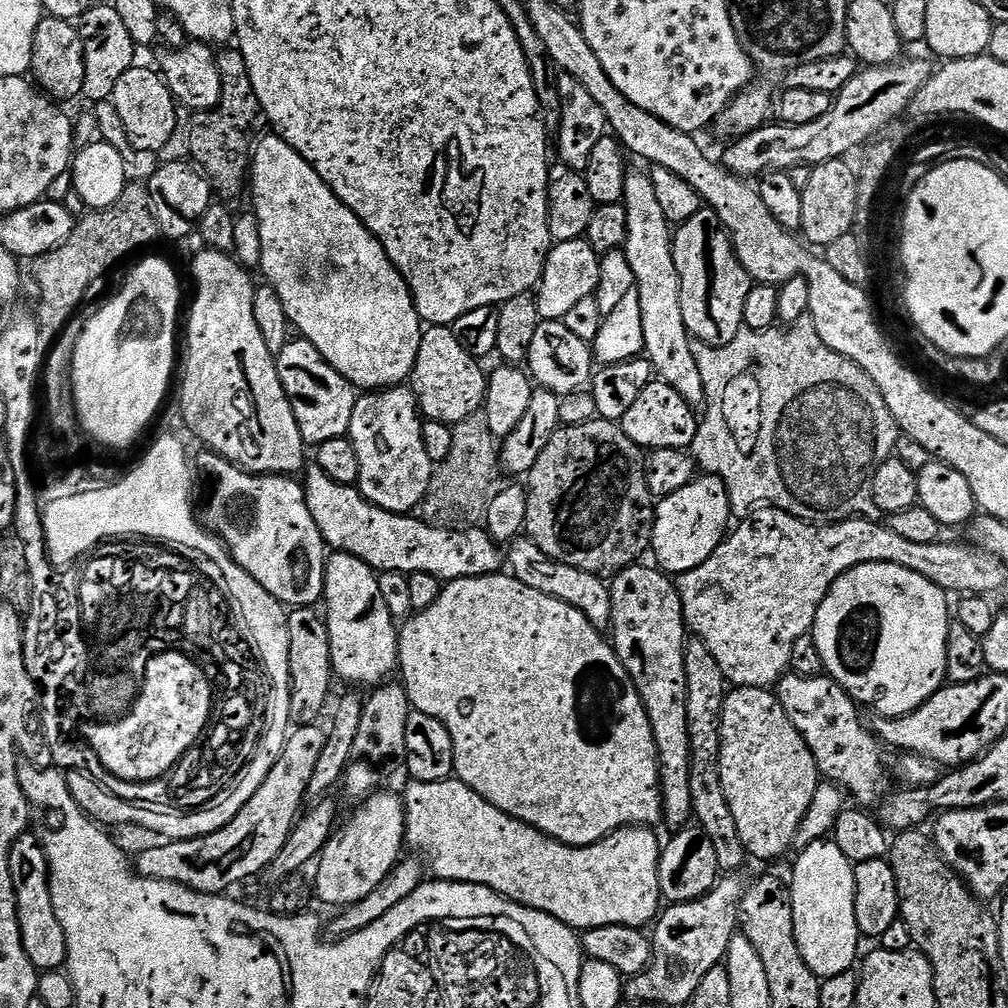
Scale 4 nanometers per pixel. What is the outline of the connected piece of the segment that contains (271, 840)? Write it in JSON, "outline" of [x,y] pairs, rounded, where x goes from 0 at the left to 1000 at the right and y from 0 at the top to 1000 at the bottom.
{"outline":[[[316,717],[302,718],[287,729],[282,746],[268,764],[264,776],[254,785],[252,792],[236,804],[232,813],[220,819],[220,823],[200,831],[167,833],[156,841],[147,841],[133,853],[134,864],[154,873],[184,877],[194,885],[215,887],[225,886],[229,877],[238,877],[245,869],[257,870],[266,857],[272,855],[280,839],[284,839],[290,822],[296,816],[308,774],[312,772],[312,764],[321,751],[327,735],[326,723],[317,721]]]}

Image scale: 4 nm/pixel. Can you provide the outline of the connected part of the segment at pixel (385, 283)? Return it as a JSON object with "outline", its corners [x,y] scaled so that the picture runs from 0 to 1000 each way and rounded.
{"outline":[[[264,134],[255,145],[249,162],[248,188],[250,185],[250,194],[254,197],[252,211],[259,220],[262,270],[274,285],[273,293],[284,305],[285,316],[293,324],[295,321],[297,332],[307,337],[354,386],[380,387],[400,382],[413,365],[417,342],[423,336],[405,279],[385,254],[381,241],[333,195],[333,189],[298,148],[274,135]]]}

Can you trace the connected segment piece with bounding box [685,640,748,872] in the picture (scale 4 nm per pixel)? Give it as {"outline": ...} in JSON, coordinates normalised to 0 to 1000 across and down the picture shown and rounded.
{"outline":[[[700,635],[690,637],[692,638],[684,638],[680,644],[683,669],[683,720],[688,745],[685,770],[688,801],[692,805],[692,813],[694,810],[693,816],[707,823],[715,862],[730,865],[739,854],[741,855],[742,848],[740,840],[733,833],[731,817],[728,815],[726,802],[723,800],[718,777],[715,775],[716,723],[724,676],[719,671],[719,666],[705,639]]]}

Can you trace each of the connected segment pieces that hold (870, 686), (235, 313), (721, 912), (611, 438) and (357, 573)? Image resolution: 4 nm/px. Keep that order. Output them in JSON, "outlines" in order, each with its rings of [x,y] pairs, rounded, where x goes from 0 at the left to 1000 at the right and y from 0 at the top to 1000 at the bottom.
{"outlines":[[[[863,556],[860,560],[852,560],[850,563],[844,563],[841,567],[835,568],[827,577],[827,581],[819,589],[815,601],[810,610],[808,620],[808,632],[810,631],[810,643],[817,654],[820,670],[832,676],[835,682],[842,688],[847,688],[848,693],[854,699],[862,698],[870,702],[874,711],[899,710],[911,704],[929,686],[937,682],[940,675],[940,635],[942,618],[940,619],[940,591],[941,588],[934,583],[925,571],[910,565],[894,558],[882,558],[880,556]]],[[[198,250],[190,262],[190,270],[194,273],[194,303],[185,313],[187,374],[179,385],[179,401],[191,427],[212,447],[219,448],[223,457],[251,470],[298,470],[304,464],[304,438],[290,406],[291,396],[282,386],[274,365],[274,353],[258,325],[250,274],[241,265],[244,266],[233,253],[225,254],[222,250]]],[[[730,867],[719,868],[700,888],[685,895],[667,897],[654,906],[649,917],[649,937],[654,951],[656,948],[659,953],[648,955],[634,968],[622,973],[621,984],[626,991],[628,988],[631,992],[649,991],[659,996],[682,997],[689,989],[696,970],[700,970],[708,958],[719,955],[722,939],[732,927],[736,913],[740,877],[732,870]]],[[[592,415],[580,421],[565,421],[552,426],[552,430],[542,438],[542,446],[534,450],[534,458],[530,458],[528,467],[523,469],[522,482],[524,485],[524,519],[523,527],[528,527],[528,532],[536,542],[537,549],[546,557],[563,559],[565,562],[576,563],[581,566],[594,569],[610,569],[618,563],[624,563],[626,560],[632,559],[639,547],[646,545],[649,540],[649,525],[651,523],[652,497],[647,491],[646,482],[643,480],[643,466],[641,463],[640,445],[634,444],[614,420]]],[[[336,546],[330,547],[325,553],[325,569],[321,574],[321,590],[320,594],[325,595],[323,598],[323,610],[325,613],[325,632],[329,638],[329,661],[334,672],[337,671],[341,675],[346,675],[349,679],[369,679],[368,681],[376,681],[386,674],[385,671],[389,666],[394,666],[397,658],[397,632],[395,630],[395,619],[389,609],[389,604],[385,601],[385,594],[381,592],[381,586],[377,580],[377,572],[374,564],[365,561],[360,554],[353,552],[351,549],[338,548]]]]}

